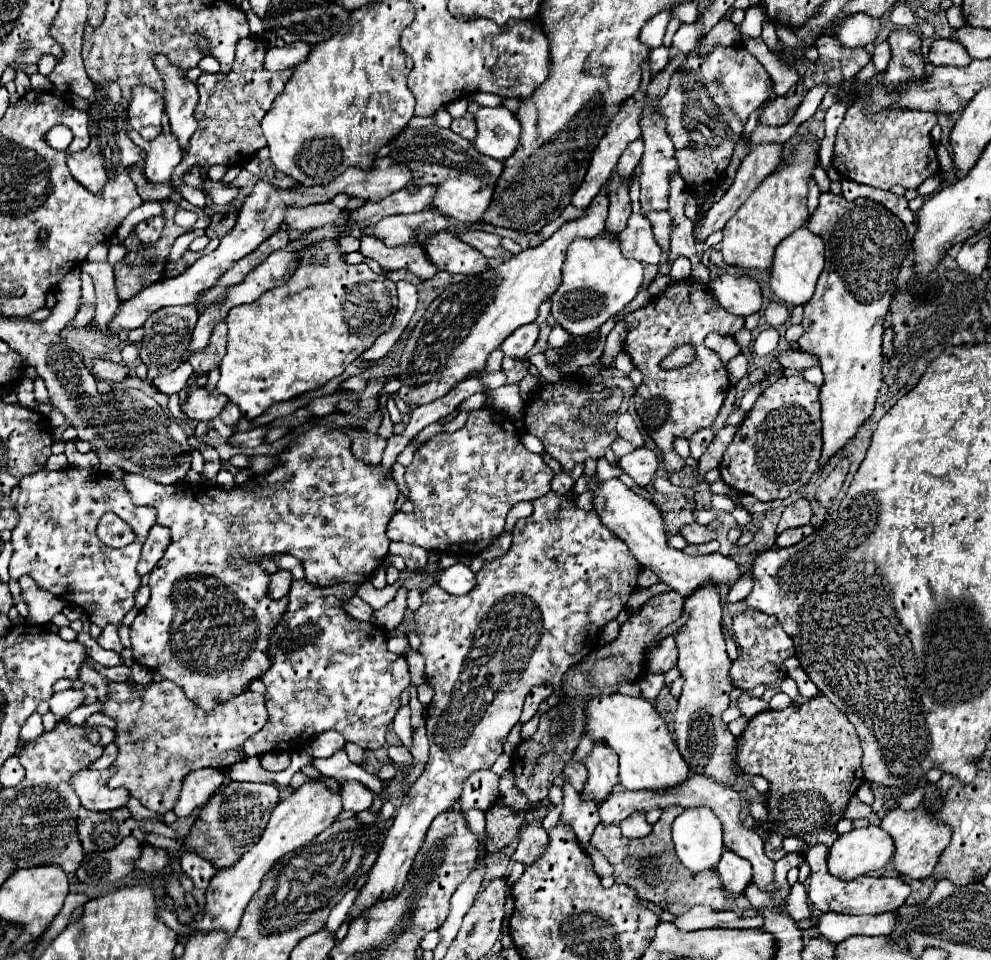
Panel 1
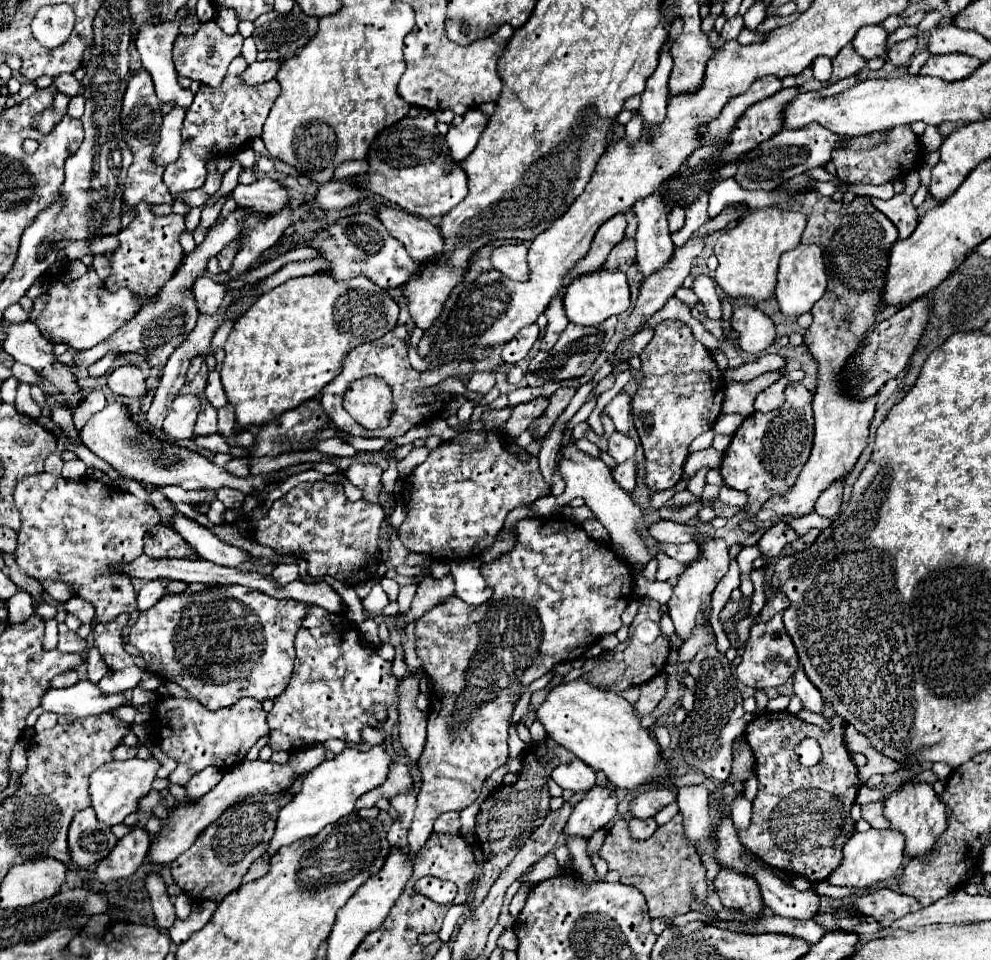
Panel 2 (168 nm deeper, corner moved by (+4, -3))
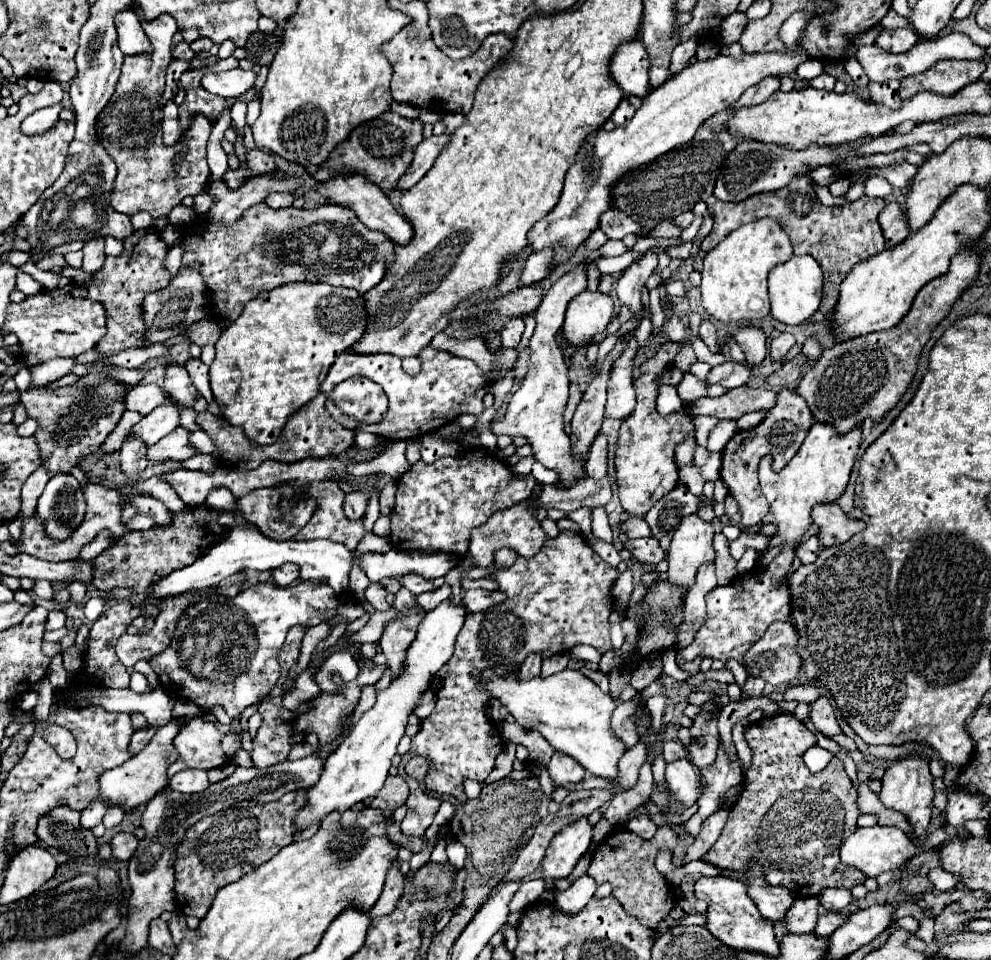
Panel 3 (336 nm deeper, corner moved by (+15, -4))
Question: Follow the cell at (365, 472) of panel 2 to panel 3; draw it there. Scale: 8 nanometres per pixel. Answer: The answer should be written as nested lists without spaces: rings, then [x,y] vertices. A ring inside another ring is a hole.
[[[351,491],[343,501],[343,509],[349,519],[361,519],[365,513],[365,505],[367,505],[367,495],[361,491]]]

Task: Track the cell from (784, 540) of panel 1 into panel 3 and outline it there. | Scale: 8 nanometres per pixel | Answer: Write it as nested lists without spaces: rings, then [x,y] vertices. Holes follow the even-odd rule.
[[[811,535],[811,537],[807,537],[807,539],[801,541],[801,547],[795,549],[795,555],[801,559],[801,563],[813,563],[815,557],[817,557],[819,547],[821,547],[819,539],[815,535]]]

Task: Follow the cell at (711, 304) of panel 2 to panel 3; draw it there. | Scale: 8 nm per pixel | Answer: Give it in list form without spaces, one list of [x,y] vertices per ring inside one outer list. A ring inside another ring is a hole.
[[[705,317],[703,321],[701,321],[701,327],[699,327],[699,337],[709,345],[709,349],[713,351],[713,353],[717,353],[719,351],[719,345],[717,345],[717,335],[715,335],[715,327],[713,327],[713,323],[711,323],[711,319],[709,317]]]

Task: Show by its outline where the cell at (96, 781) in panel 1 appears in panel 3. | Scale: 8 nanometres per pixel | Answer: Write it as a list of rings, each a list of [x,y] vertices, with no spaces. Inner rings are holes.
[[[179,721],[159,727],[155,731],[153,739],[147,743],[147,747],[141,753],[133,755],[123,765],[107,769],[105,773],[101,773],[101,777],[99,777],[99,797],[93,799],[87,809],[81,811],[81,825],[83,827],[87,827],[87,829],[97,827],[109,807],[119,807],[123,811],[135,809],[141,803],[147,803],[157,791],[161,791],[161,787],[167,787],[167,767],[173,763],[173,759],[177,759],[177,751],[171,743],[173,737],[177,735],[177,727],[181,727]]]

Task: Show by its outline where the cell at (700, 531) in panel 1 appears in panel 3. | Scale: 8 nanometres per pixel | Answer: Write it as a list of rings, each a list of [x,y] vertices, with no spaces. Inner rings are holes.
[[[631,517],[623,523],[623,531],[629,535],[629,539],[637,539],[637,537],[651,537],[651,529],[645,523],[643,517]]]

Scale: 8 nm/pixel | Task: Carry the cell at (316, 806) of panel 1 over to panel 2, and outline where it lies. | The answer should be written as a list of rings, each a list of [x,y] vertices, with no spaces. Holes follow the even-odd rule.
[[[386,744],[372,746],[368,752],[344,748],[332,760],[324,760],[320,766],[316,766],[304,778],[302,792],[296,794],[294,800],[280,810],[276,834],[270,842],[268,854],[276,854],[282,846],[288,846],[300,838],[312,838],[324,826],[348,816],[354,810],[354,804],[362,794],[366,794],[386,782],[392,764],[394,764],[394,758],[388,754]]]

